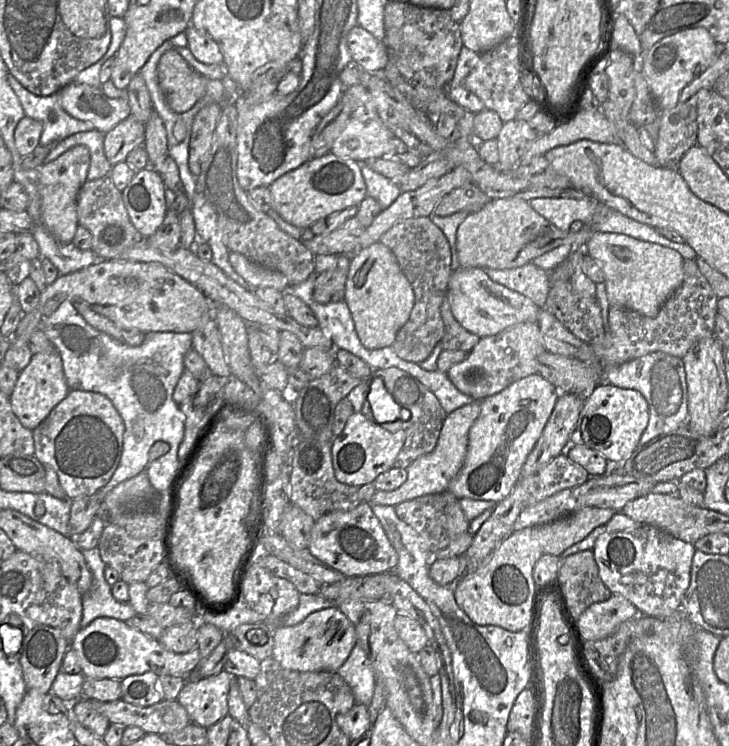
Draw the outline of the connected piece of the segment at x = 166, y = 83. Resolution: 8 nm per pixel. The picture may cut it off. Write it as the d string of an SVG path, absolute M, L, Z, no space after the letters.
M175 49L161 55L157 76L167 105L176 113L188 111L206 92L208 78L193 69Z

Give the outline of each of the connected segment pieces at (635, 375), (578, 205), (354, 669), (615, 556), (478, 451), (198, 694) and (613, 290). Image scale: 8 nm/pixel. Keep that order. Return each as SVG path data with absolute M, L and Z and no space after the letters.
M653 352L620 365L603 367L603 369L605 382L619 388L636 390L647 401L650 417L638 446L687 424L688 388L681 358L663 352Z
M593 196L581 199L534 198L528 202L538 214L565 232L570 231L571 224L576 220L590 223L601 204Z
M359 643L355 644L336 673L350 687L356 704L368 707L373 697L376 679L369 657Z
M616 512L592 550L603 583L612 593L621 594L630 601L639 614L674 617L681 611L682 598L691 579L694 544Z
M539 374L514 381L500 392L480 402L480 412L468 433L467 453L458 474L450 481L447 490L458 499L491 501L497 504L505 499L518 481L522 467L539 439L561 391Z
M222 670L218 674L207 678L186 681L176 700L186 710L191 723L208 728L228 715L228 693L232 677Z
M594 232L582 248L601 266L609 304L622 306L647 317L655 317L662 305L682 284L684 258L669 247L625 234Z

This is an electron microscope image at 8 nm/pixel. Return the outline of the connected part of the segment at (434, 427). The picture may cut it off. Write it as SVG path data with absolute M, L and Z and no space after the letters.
M390 367L372 370L371 379L377 377L385 382L394 401L403 408L402 420L380 423L380 426L390 432L405 431L406 439L394 461L394 467L406 469L415 459L434 449L447 414L437 397L411 374L399 368Z

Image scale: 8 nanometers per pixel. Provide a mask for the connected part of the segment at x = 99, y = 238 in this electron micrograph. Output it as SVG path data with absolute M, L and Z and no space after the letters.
M109 175L95 180L86 180L78 192L77 201L77 218L79 225L88 229L92 235L91 250L101 260L115 260L128 248L135 246L143 241L144 237L132 224L128 212L125 208L122 198L122 191L116 188Z

